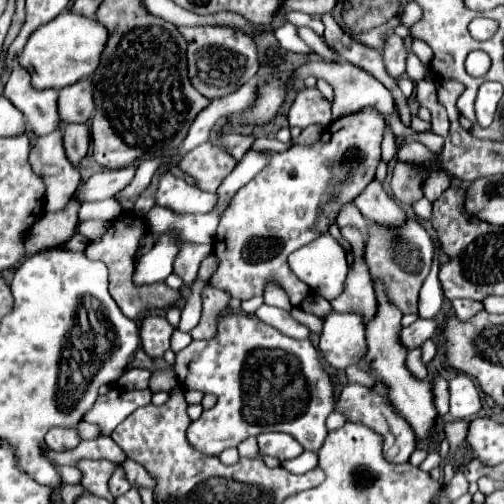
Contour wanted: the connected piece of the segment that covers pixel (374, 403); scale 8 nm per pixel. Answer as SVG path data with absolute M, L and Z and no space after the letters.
M346 384L344 390L340 392L340 396L336 398L334 410L342 412L346 422L364 424L364 426L372 428L376 434L380 434L382 436L382 452L388 462L394 462L394 464L408 462L410 454L414 452L414 440L416 440L414 432L410 432L410 426L406 424L406 420L402 420L402 416L398 416L396 410L386 400L382 400L380 396L374 396L370 392L370 388L358 386L358 384Z

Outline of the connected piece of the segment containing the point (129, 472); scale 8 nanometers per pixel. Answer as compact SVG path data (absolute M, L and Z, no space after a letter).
M126 458L122 464L120 464L126 472L126 478L132 486L148 486L148 488L154 488L154 480L150 478L150 474L144 470L144 466L140 466L138 462Z

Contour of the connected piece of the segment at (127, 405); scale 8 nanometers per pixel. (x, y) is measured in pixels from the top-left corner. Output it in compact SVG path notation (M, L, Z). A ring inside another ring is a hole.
M112 386L104 396L98 396L94 406L86 412L82 420L90 424L98 424L104 436L110 436L114 428L124 422L136 408L151 403L152 392L145 390L120 390Z

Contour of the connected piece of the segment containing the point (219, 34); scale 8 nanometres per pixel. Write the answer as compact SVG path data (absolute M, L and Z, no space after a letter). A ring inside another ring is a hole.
M178 26L178 32L188 42L186 58L188 58L190 82L208 100L236 92L256 74L258 56L254 40L250 36L234 32L232 28L226 26Z

